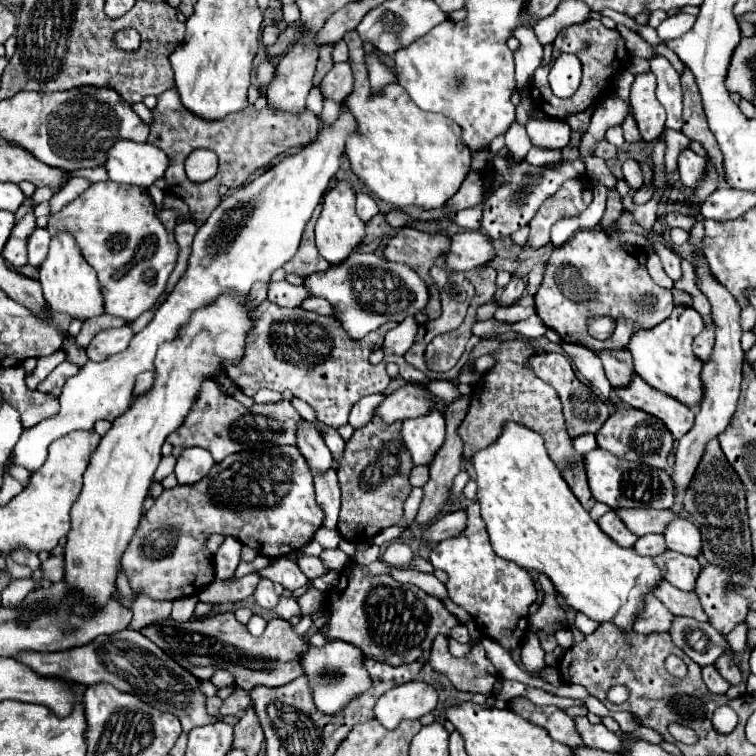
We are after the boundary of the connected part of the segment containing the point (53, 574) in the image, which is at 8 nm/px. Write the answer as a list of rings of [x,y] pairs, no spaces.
[[[50,556],[46,562],[42,562],[44,578],[50,582],[60,582],[64,578],[64,556]]]

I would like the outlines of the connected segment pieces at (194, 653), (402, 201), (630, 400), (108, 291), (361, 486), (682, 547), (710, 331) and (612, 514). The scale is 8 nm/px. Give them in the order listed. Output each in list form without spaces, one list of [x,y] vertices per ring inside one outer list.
[[[232,612],[216,614],[208,620],[190,620],[186,624],[176,624],[168,618],[156,626],[144,628],[142,634],[198,680],[210,680],[216,670],[228,670],[236,676],[238,686],[250,692],[256,686],[278,688],[304,674],[300,660],[308,650],[308,642],[282,618],[270,620],[260,638],[254,638],[244,624],[236,622]]]
[[[352,30],[344,36],[344,42],[348,44],[348,64],[354,72],[354,88],[346,98],[346,106],[356,120],[356,132],[346,140],[352,172],[372,194],[394,208],[440,208],[458,192],[472,160],[468,148],[462,148],[458,124],[436,112],[420,110],[396,82],[378,92],[372,90],[360,36]]]
[[[634,376],[628,388],[614,388],[614,392],[628,406],[662,420],[676,442],[694,426],[694,412],[690,408],[684,408],[684,404],[672,400],[670,396],[656,392],[652,386],[640,380],[640,376]]]
[[[110,180],[96,182],[60,212],[52,214],[46,230],[52,232],[52,236],[56,236],[56,232],[70,232],[74,236],[82,258],[88,260],[98,274],[106,314],[128,322],[154,306],[178,258],[174,234],[162,226],[150,194],[140,186]]]
[[[382,418],[356,430],[344,446],[344,456],[338,462],[336,474],[342,490],[342,508],[338,516],[338,532],[344,540],[354,544],[370,542],[380,530],[396,524],[402,518],[404,500],[412,484],[408,480],[412,460],[400,436],[402,422],[386,424]]]
[[[678,518],[672,524],[668,524],[664,532],[668,550],[680,552],[684,556],[698,558],[702,554],[702,540],[700,540],[700,530],[686,518]]]
[[[710,324],[710,326],[706,326],[698,336],[696,336],[696,340],[692,342],[692,348],[694,348],[694,352],[696,352],[696,356],[700,356],[700,360],[704,362],[704,360],[708,360],[708,356],[710,356],[710,352],[712,352],[712,344],[714,344],[714,324]]]
[[[616,510],[606,512],[606,514],[598,520],[598,526],[602,528],[604,534],[608,534],[614,542],[618,542],[618,544],[624,546],[624,548],[634,546],[636,540],[638,540],[638,536],[636,536],[634,532],[630,532],[630,530],[626,528],[626,524],[620,520],[620,516],[616,514]]]

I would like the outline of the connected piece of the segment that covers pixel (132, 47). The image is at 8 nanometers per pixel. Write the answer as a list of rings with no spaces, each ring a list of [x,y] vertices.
[[[134,28],[120,30],[114,34],[114,44],[124,52],[136,52],[140,48],[140,34]]]

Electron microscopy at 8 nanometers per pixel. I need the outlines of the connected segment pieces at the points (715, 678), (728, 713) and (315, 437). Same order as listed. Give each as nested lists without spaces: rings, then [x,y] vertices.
[[[714,666],[702,668],[702,680],[712,694],[726,694],[726,690],[730,688],[730,684],[724,684],[724,680],[720,680],[720,674]]]
[[[720,706],[716,712],[714,712],[714,718],[712,718],[712,726],[718,734],[730,734],[738,724],[738,716],[734,714],[734,710],[730,706]]]
[[[302,420],[300,422],[300,436],[298,436],[298,450],[304,456],[312,476],[326,472],[334,466],[334,458],[328,450],[328,446],[324,444],[324,438],[318,434],[316,426]]]

